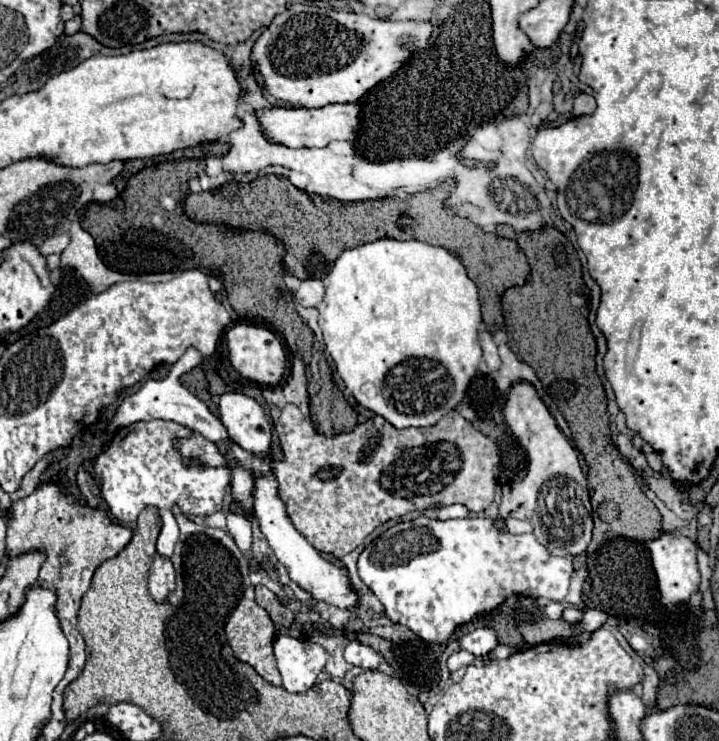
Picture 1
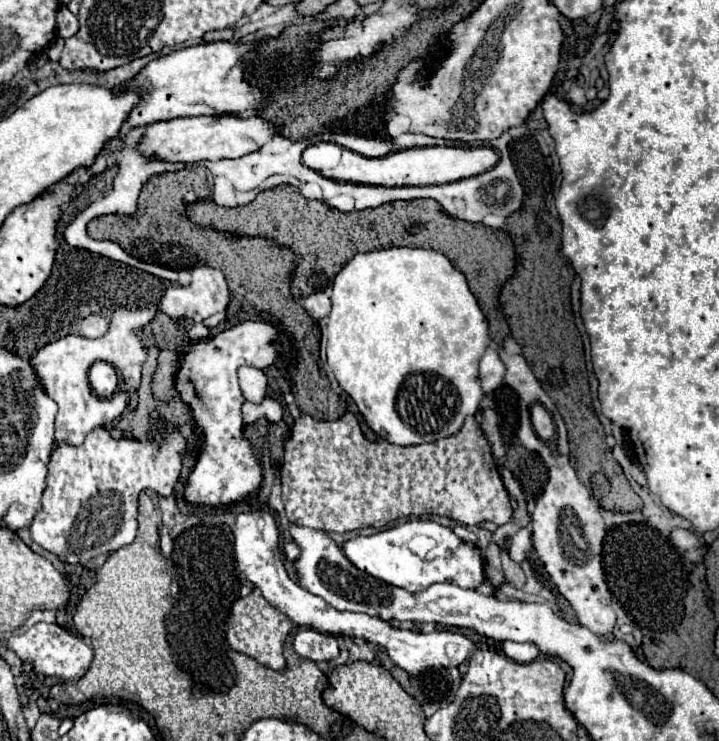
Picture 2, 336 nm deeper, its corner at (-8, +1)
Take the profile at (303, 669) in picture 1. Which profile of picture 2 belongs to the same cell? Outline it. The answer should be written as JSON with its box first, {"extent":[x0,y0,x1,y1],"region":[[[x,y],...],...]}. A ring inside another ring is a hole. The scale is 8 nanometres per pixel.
{"extent":[294,628,340,662],"region":[[[298,628],[294,634],[294,652],[296,656],[312,662],[330,662],[338,658],[340,648],[336,636],[332,634],[322,634],[314,628]]]}

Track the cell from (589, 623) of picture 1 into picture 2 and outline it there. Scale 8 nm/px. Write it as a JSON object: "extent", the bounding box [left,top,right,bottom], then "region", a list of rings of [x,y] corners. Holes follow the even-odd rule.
{"extent":[502,640,540,662],"region":[[[506,640],[506,642],[502,644],[502,650],[504,650],[504,654],[506,654],[508,658],[512,658],[514,662],[532,662],[532,660],[536,660],[536,658],[540,656],[538,646],[536,646],[536,644],[530,644],[530,642],[520,644],[520,642],[510,642],[510,640]]]}

